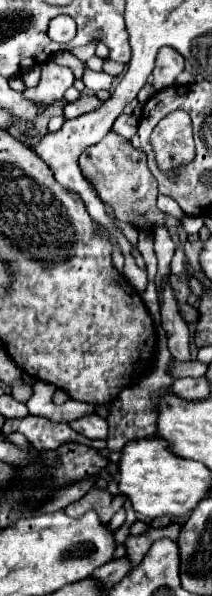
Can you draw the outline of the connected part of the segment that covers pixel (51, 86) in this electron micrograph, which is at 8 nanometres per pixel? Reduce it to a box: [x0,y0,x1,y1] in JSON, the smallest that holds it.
[22,60,74,106]

